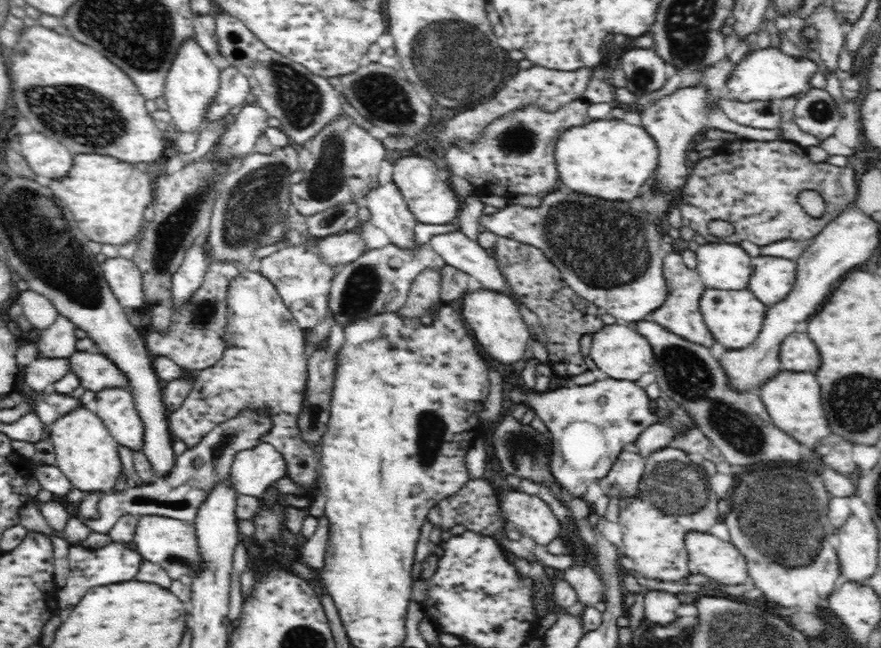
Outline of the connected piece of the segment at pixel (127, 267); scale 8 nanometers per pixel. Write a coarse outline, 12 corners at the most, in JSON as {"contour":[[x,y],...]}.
{"contour":[[118,256],[101,264],[104,278],[122,307],[145,301],[142,271]]}

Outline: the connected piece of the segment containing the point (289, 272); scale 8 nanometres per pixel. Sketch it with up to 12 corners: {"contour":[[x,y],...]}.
{"contour":[[313,240],[260,258],[300,328],[328,314],[335,267]]}

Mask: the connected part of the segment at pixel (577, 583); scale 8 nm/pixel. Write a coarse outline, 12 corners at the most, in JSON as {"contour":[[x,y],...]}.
{"contour":[[572,566],[564,581],[585,607],[604,602],[602,579],[594,568]]}

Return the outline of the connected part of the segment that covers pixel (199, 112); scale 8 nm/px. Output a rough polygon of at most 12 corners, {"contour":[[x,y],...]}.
{"contour":[[195,40],[180,46],[163,95],[176,131],[195,133],[221,66]]}

